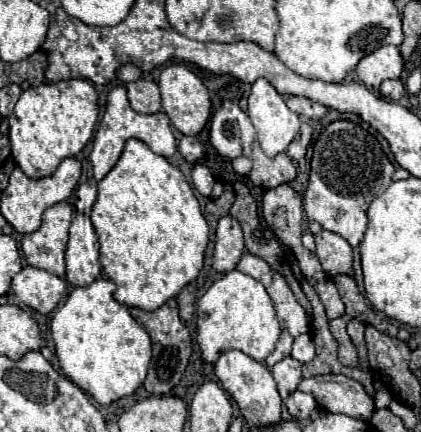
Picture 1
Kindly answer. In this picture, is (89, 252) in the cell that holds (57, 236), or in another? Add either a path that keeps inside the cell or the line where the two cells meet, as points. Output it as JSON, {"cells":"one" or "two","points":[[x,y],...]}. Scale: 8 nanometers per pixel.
{"cells":"two","points":[[65,278],[65,249],[67,246],[69,229],[72,220],[74,219],[75,212]]}

